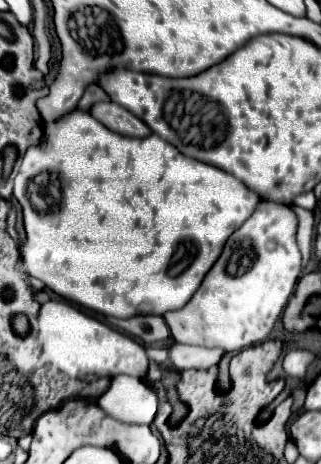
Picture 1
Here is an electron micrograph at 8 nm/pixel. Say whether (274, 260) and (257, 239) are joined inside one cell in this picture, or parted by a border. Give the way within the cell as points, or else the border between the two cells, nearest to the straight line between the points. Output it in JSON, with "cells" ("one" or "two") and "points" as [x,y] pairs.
{"cells":"one","points":[[272,260]]}

